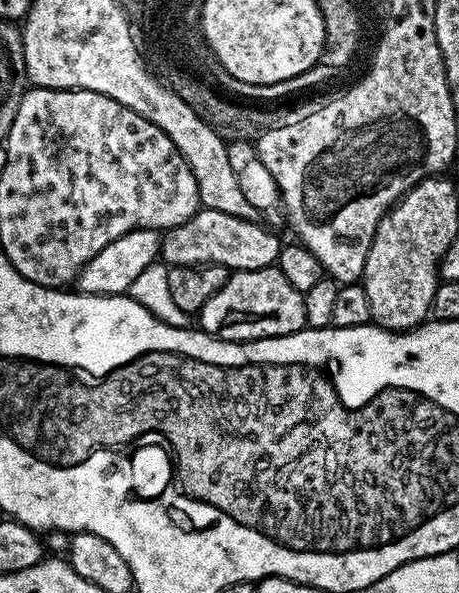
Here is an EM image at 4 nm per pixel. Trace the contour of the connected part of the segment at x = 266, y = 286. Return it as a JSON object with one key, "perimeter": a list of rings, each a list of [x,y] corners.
{"perimeter":[[[277,265],[255,270],[235,270],[227,283],[198,311],[196,322],[205,334],[211,334],[221,342],[255,342],[261,338],[279,338],[294,334],[306,326],[305,300],[299,290],[288,284],[284,272],[280,272]]]}

